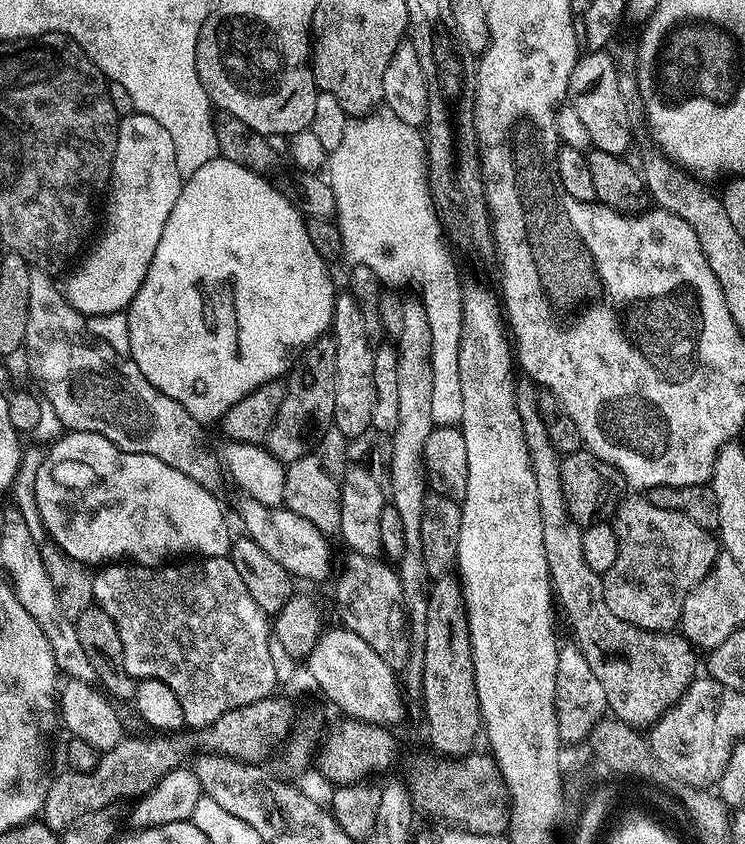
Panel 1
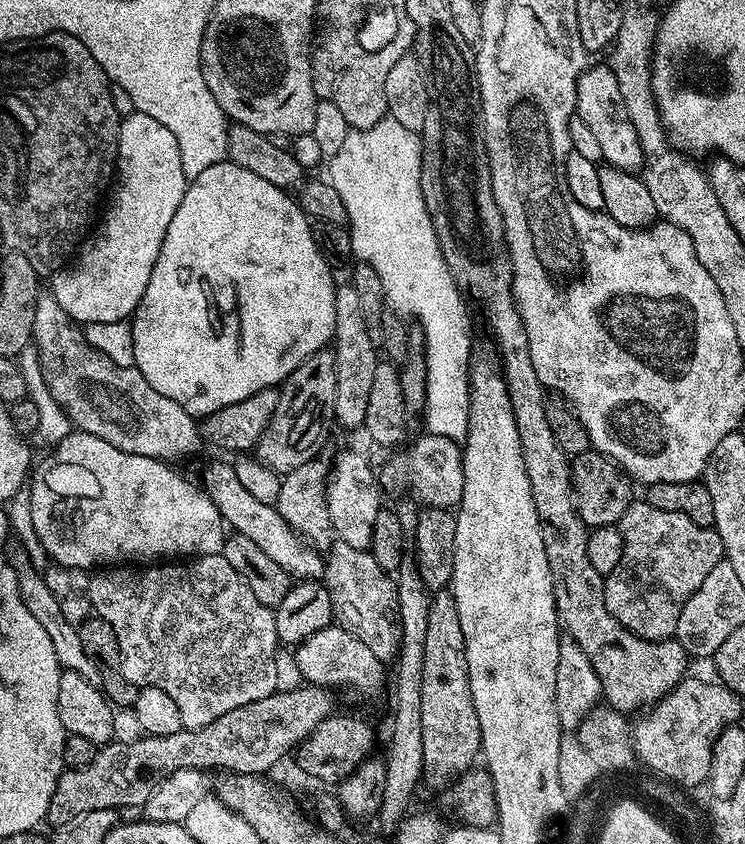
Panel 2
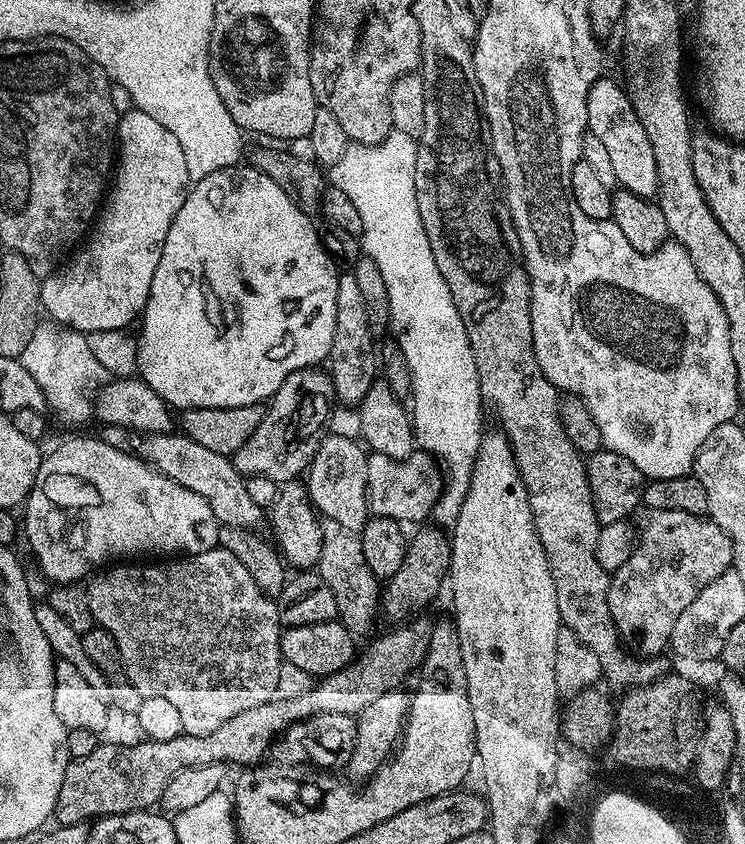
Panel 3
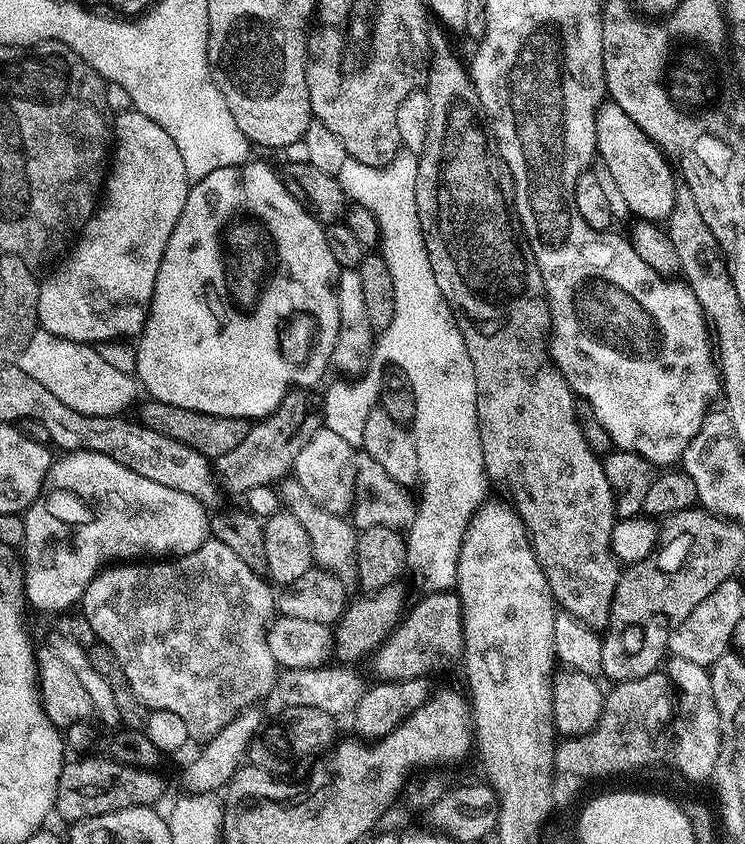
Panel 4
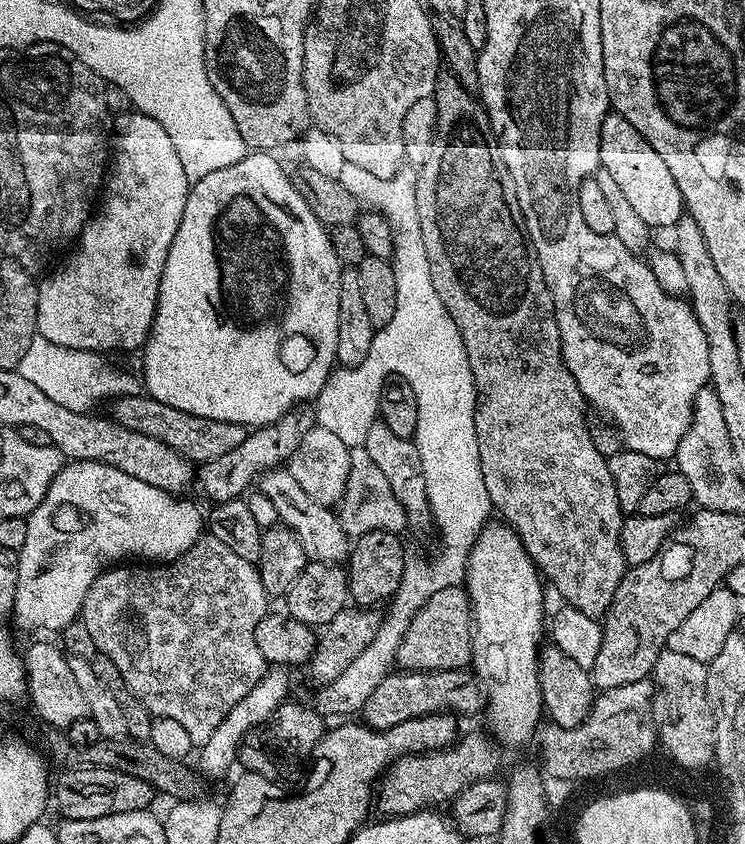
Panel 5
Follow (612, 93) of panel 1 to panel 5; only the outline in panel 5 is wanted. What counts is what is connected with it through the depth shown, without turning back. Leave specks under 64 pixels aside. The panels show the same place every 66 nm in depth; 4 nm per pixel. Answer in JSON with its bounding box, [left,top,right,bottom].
[599,110,686,229]

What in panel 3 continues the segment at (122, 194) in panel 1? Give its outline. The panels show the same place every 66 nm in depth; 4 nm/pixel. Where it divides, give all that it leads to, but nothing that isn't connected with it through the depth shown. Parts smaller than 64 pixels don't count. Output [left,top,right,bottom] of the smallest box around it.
[40,110,189,334]

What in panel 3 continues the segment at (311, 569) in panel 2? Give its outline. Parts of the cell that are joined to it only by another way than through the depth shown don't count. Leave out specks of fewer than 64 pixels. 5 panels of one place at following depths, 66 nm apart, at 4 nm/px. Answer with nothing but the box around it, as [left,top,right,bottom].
[102,424,265,530]

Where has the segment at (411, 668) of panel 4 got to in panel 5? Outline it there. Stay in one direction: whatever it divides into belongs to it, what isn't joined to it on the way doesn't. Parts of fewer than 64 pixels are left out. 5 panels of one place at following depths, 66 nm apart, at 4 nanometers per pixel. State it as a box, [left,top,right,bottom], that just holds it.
[395,587,472,672]

